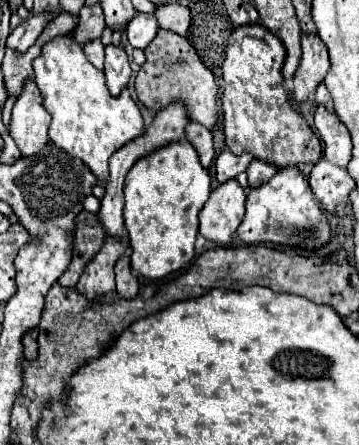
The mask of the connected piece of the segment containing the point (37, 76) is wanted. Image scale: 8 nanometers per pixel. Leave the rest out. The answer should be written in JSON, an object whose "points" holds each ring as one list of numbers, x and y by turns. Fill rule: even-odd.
{"points":[[72,32,46,42,32,66,34,80,44,98,44,108,52,114,48,130,50,140,70,156,80,158,100,182,106,182,110,156,144,132,142,114,128,88,124,88,116,98,110,96,104,72,88,62]]}

